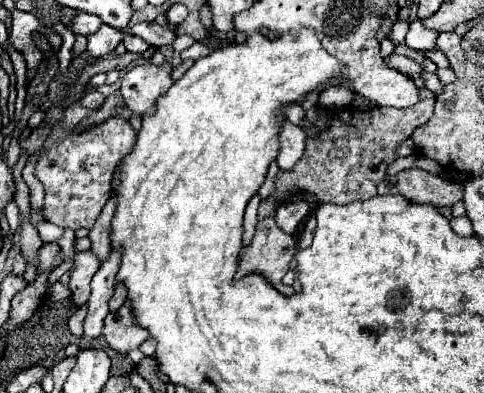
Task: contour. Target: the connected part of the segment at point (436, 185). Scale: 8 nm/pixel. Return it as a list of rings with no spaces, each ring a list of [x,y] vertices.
[[[410,168],[394,176],[386,176],[378,184],[378,194],[400,194],[416,204],[428,202],[434,206],[454,206],[462,200],[462,184]]]

